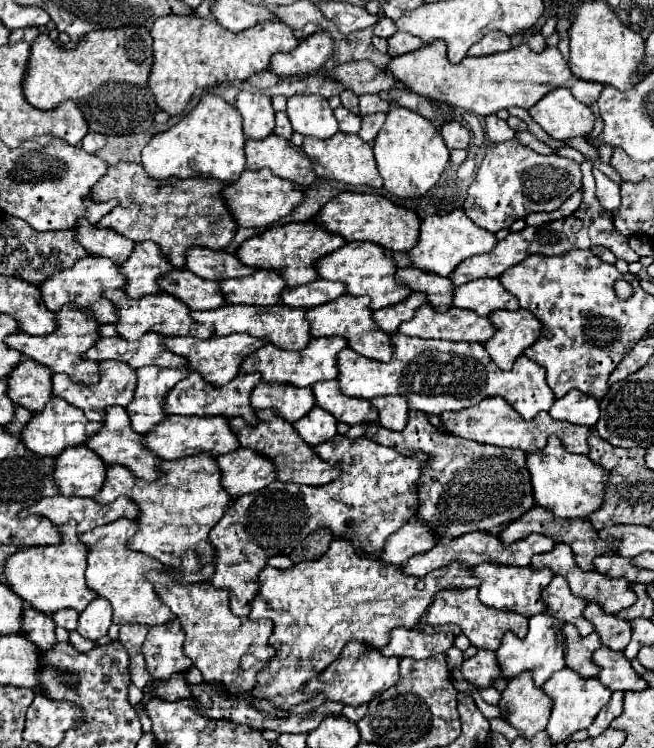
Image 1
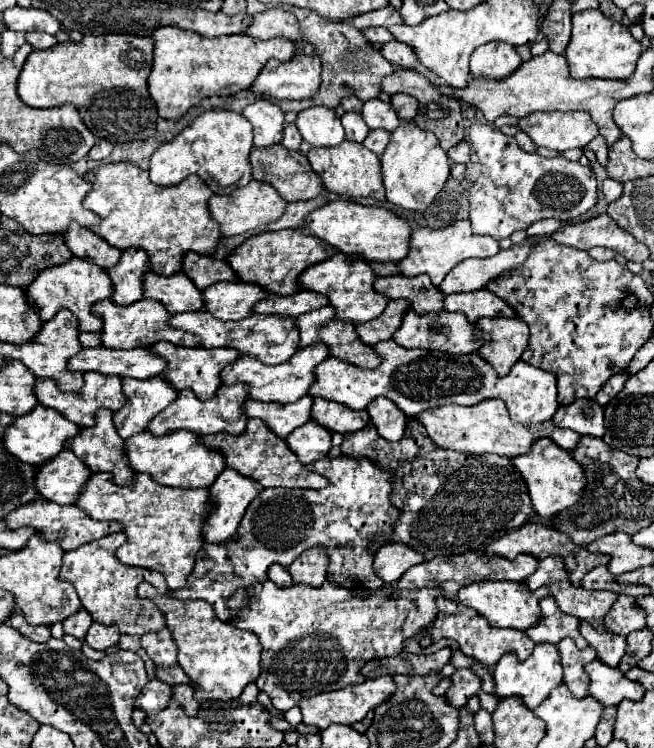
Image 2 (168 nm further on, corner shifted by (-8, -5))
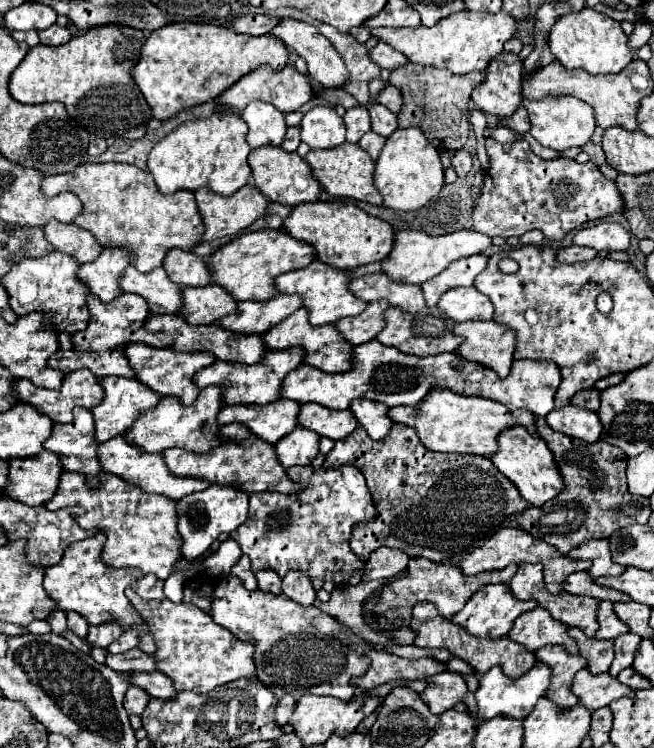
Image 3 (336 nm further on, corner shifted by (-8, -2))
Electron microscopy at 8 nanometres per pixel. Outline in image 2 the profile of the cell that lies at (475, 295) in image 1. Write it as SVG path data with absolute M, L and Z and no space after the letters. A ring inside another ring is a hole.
M487 288L477 290L477 292L463 292L463 294L445 296L445 310L463 312L471 324L475 324L477 320L481 320L485 316L489 316L489 318L515 316L515 310Z

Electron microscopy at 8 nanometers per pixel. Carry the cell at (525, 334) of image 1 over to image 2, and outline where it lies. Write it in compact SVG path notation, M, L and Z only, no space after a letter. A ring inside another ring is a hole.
M517 316L485 318L477 320L475 326L483 328L483 332L491 336L491 342L479 348L479 356L489 360L499 376L509 374L529 344L529 326Z

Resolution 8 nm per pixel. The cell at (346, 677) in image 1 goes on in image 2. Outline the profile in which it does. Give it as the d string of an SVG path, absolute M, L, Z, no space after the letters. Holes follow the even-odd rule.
M379 676L379 678L373 678L373 680L365 680L363 684L353 684L353 686L341 688L341 690L331 690L331 692L321 692L321 694L315 694L315 696L309 696L309 698L301 698L299 708L301 708L301 714L303 714L303 722L313 724L319 730L327 728L333 722L349 726L349 724L365 718L365 714L369 710L383 704L395 692L395 688L397 686L395 686L393 676Z

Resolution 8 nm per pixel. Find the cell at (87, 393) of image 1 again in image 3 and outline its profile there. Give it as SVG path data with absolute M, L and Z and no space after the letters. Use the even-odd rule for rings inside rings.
M79 369L79 371L73 371L73 373L67 373L63 377L61 389L57 389L57 391L35 387L31 381L25 381L25 379L15 379L13 381L13 395L21 403L27 403L27 405L35 407L41 415L47 415L53 423L69 423L73 419L73 413L71 413L73 407L91 409L93 405L97 405L97 401L101 401L103 389L99 385L99 379L93 377L93 373L89 373L89 369Z

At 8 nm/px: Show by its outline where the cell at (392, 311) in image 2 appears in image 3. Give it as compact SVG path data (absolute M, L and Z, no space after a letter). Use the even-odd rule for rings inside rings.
M373 301L365 307L363 313L355 317L343 317L335 323L335 329L351 343L351 345L361 345L377 337L377 333L383 329L383 311L389 305L385 301Z

